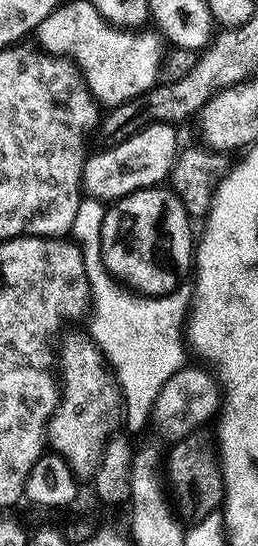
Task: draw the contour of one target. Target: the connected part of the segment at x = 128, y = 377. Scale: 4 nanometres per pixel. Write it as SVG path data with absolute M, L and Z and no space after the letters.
M82 199L76 210L72 239L82 250L84 274L90 287L93 343L116 381L124 409L125 431L138 432L146 423L151 423L154 403L164 382L187 363L188 344L184 339L184 329L188 324L188 302L186 306L182 290L175 290L169 296L144 296L111 276L102 261L102 223L105 217L103 201Z

